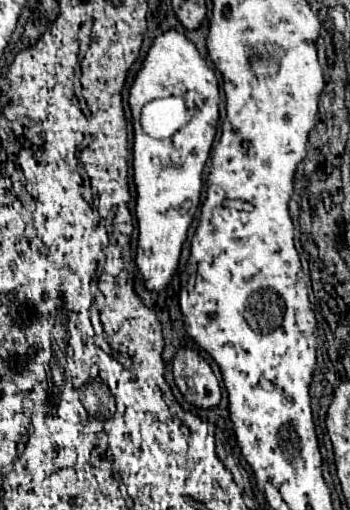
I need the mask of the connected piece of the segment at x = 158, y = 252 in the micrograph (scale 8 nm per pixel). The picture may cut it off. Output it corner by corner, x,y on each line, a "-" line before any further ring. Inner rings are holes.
169,30
155,38
141,70
131,86
129,106
133,112
133,172
137,186
137,224
139,224
139,246
137,246
137,268
143,276
143,284
149,292
161,294
173,280
179,266
181,250
187,240
187,230
199,208
203,168
209,158
209,150
215,138
219,120
219,86
215,72
207,66
205,58
185,38
185,34
-
181,96
187,104
191,120
177,130
171,138
155,140
141,128
141,110
155,98
-
189,202
189,210
181,214
181,206

